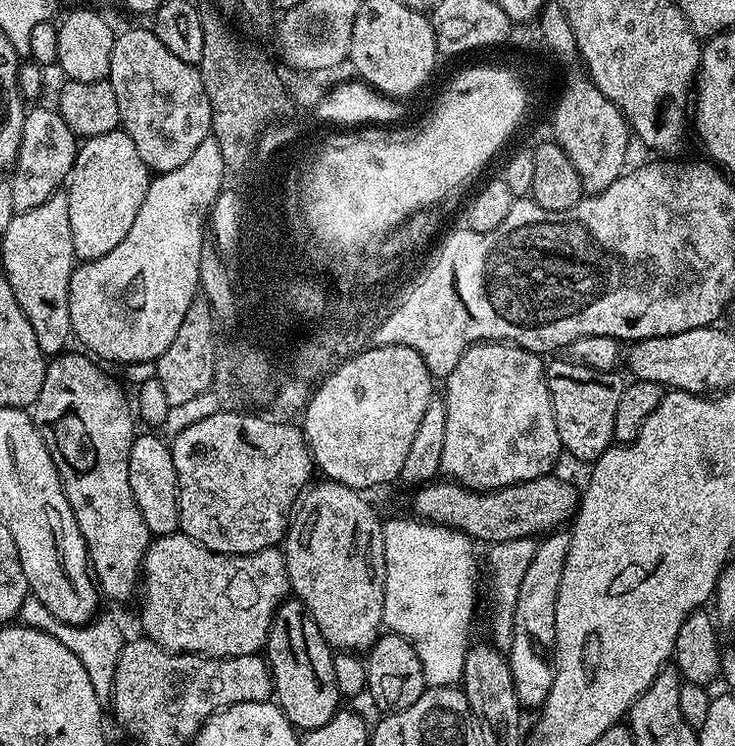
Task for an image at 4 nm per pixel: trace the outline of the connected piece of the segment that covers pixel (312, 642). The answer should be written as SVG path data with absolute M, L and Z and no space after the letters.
M295 598L285 599L272 620L266 659L275 703L280 705L293 728L307 730L326 726L341 707L342 697L334 682L333 655L333 648L322 638L304 603Z

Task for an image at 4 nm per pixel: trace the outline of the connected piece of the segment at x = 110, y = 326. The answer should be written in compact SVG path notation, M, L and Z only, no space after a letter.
M209 134L202 142L202 146L198 146L198 150L194 150L194 155L184 165L178 166L178 170L161 172L151 177L148 196L138 210L138 218L134 218L134 226L130 226L130 231L126 233L126 238L122 238L122 242L118 242L118 246L114 246L114 250L110 250L110 254L106 254L102 258L94 258L93 260L77 263L76 269L72 271L72 277L70 278L70 322L72 323L72 334L77 341L80 339L89 348L85 349L93 357L99 358L101 361L113 360L116 364L140 364L143 360L155 362L173 342L175 335L178 334L178 328L186 316L186 310L189 309L193 298L196 296L199 286L199 254L206 247L206 240L204 240L204 232L206 236L206 221L212 211L213 202L216 201L218 194L225 187L224 176L226 176L226 169L223 164L222 154L219 153L215 138Z

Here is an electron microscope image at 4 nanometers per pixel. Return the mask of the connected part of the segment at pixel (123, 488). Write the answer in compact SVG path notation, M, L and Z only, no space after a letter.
M72 351L47 361L42 390L30 407L30 415L50 450L50 458L54 458L101 597L128 600L133 595L133 599L150 543L146 518L138 510L128 481L130 446L138 432L132 425L134 408L91 355L79 356Z

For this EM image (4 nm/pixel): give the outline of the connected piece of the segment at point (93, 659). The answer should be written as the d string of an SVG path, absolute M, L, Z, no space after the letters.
M31 594L23 600L18 617L23 627L40 629L58 639L58 642L62 642L85 667L94 685L94 694L97 694L102 702L106 702L112 696L114 671L117 670L118 658L121 657L121 650L124 649L126 636L123 636L121 628L114 621L100 619L82 625L66 624L55 618L54 614L51 614L50 610L47 610L46 606Z

